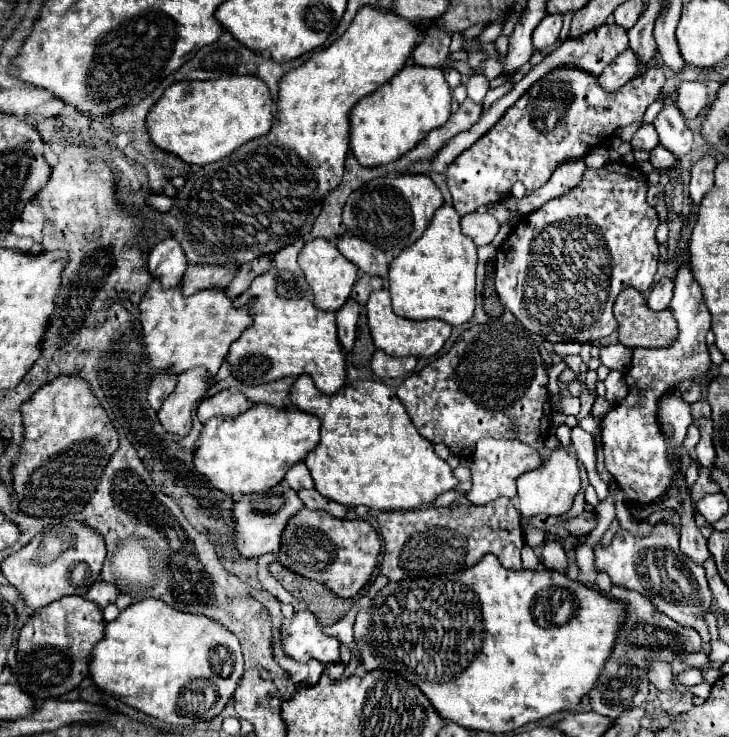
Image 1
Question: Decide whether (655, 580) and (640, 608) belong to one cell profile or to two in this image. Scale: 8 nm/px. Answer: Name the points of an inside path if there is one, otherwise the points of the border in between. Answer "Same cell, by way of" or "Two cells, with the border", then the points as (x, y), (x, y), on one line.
Two cells, with the border (612, 585), (640, 592), (643, 596), (650, 599), (650, 603), (653, 603), (659, 612), (663, 612), (670, 619), (676, 620), (681, 626), (692, 628)

